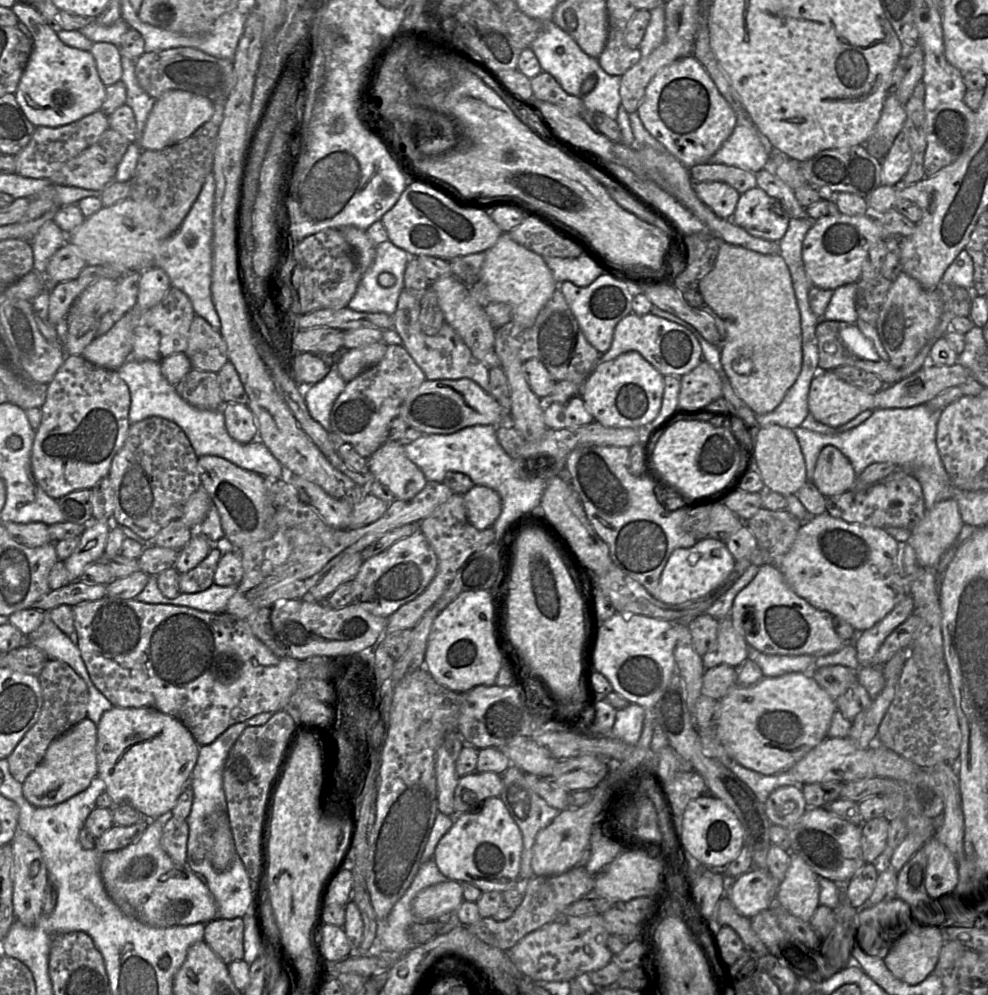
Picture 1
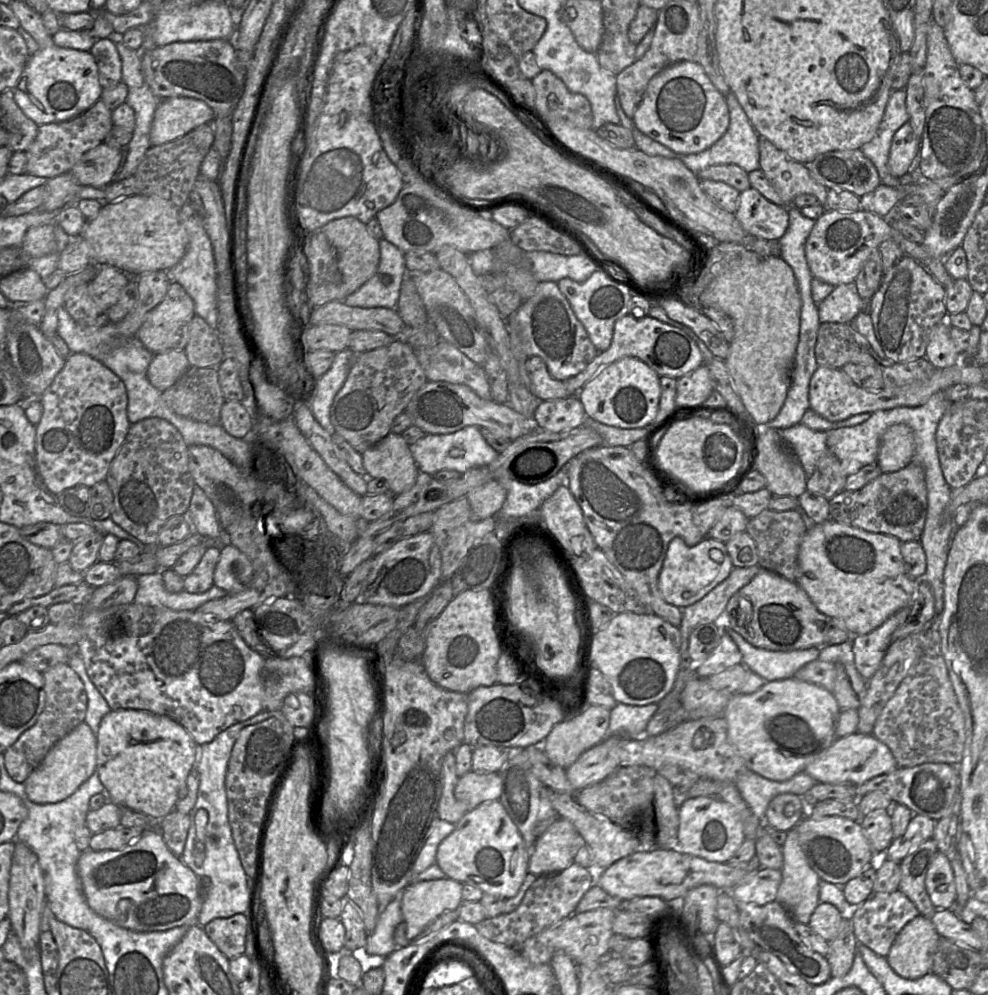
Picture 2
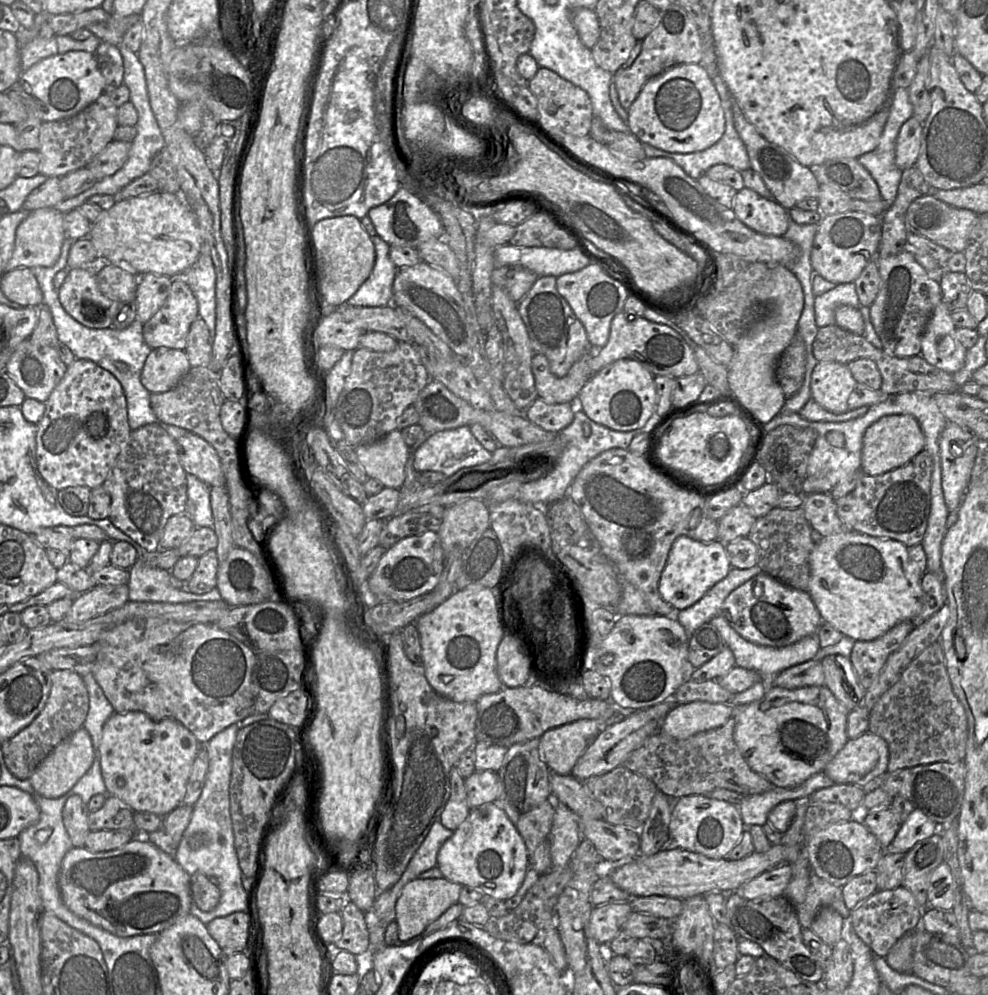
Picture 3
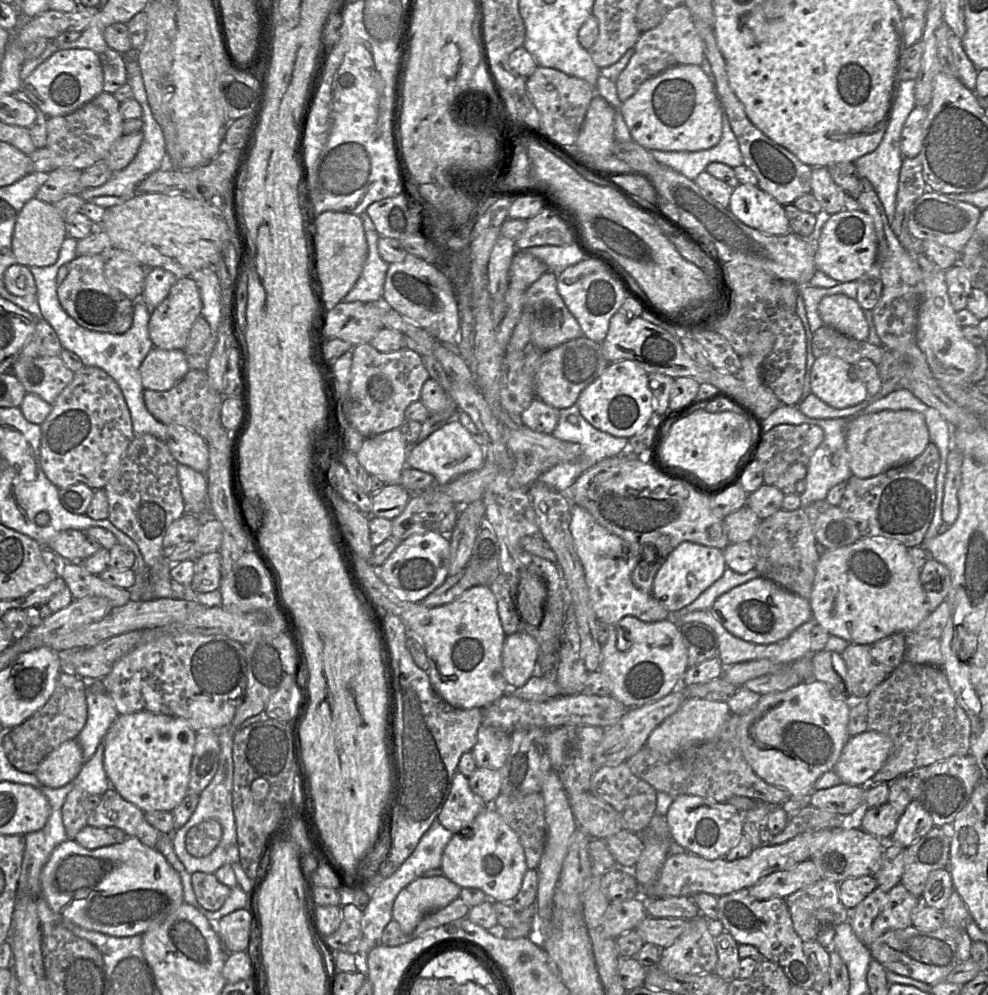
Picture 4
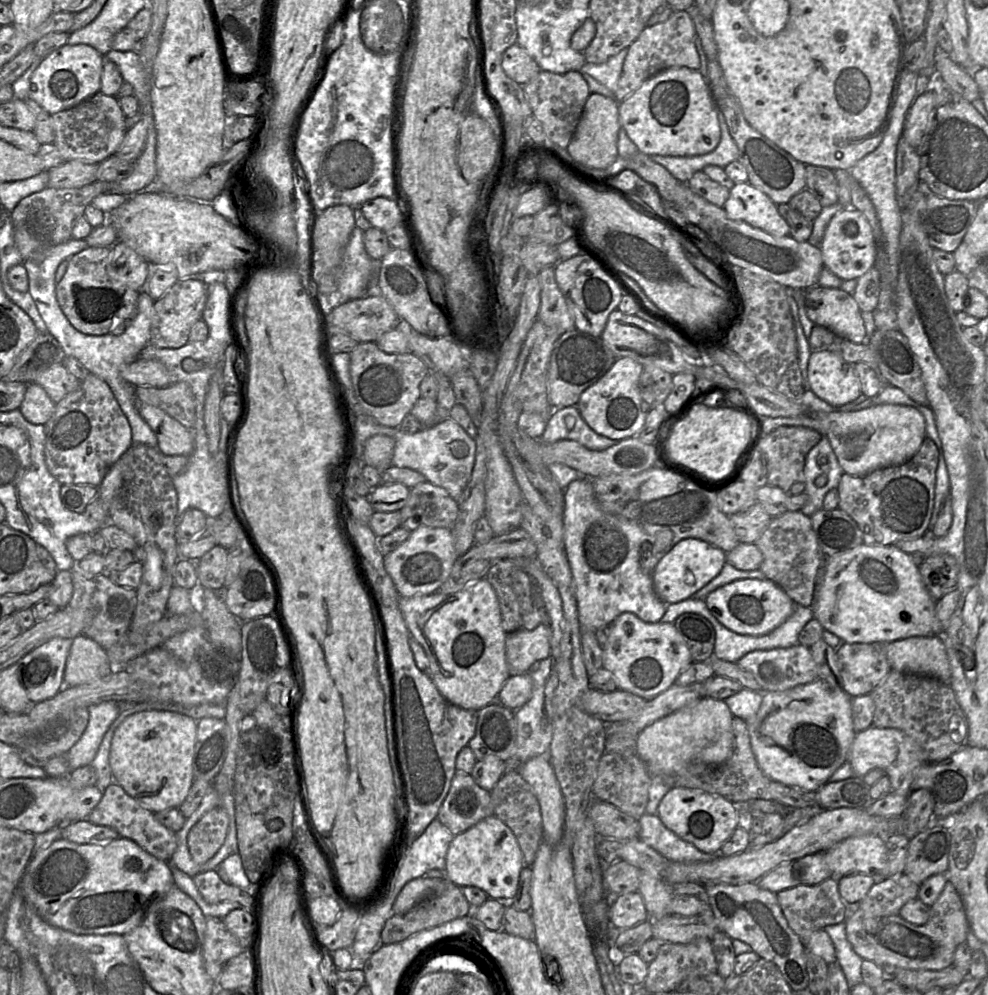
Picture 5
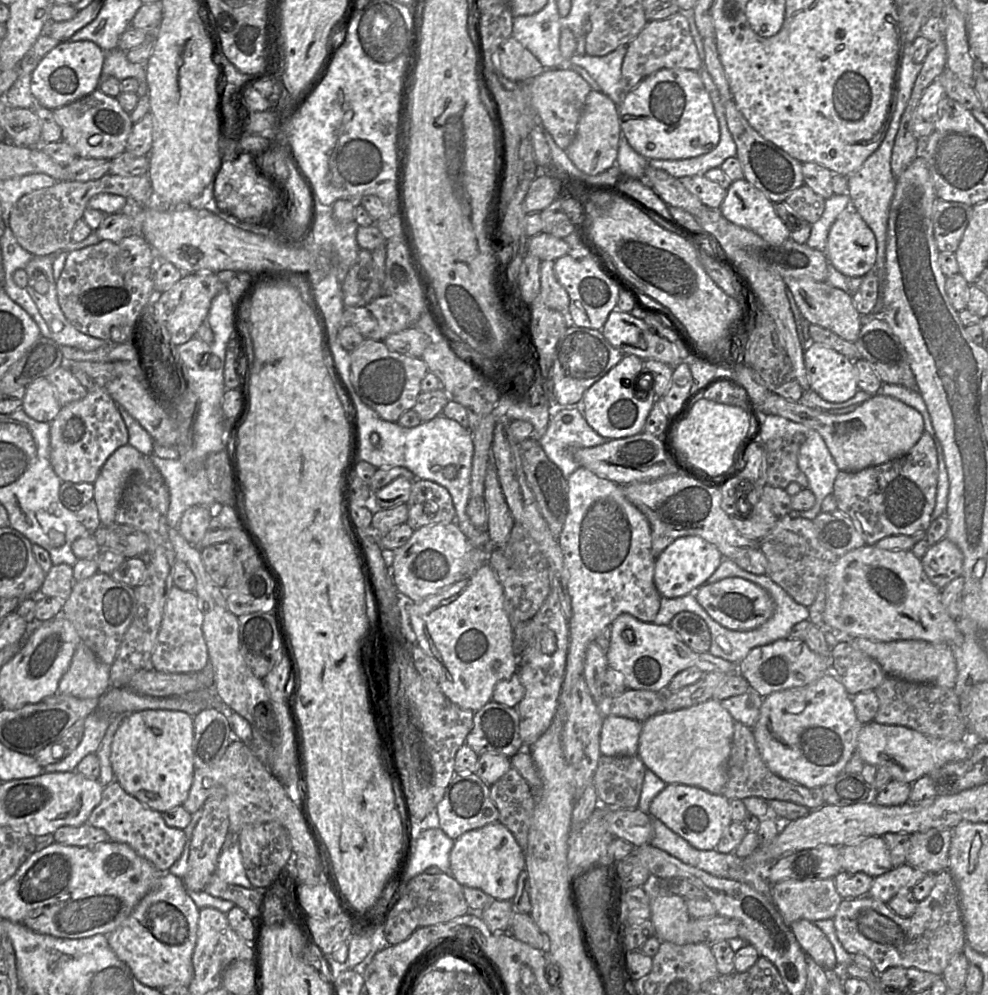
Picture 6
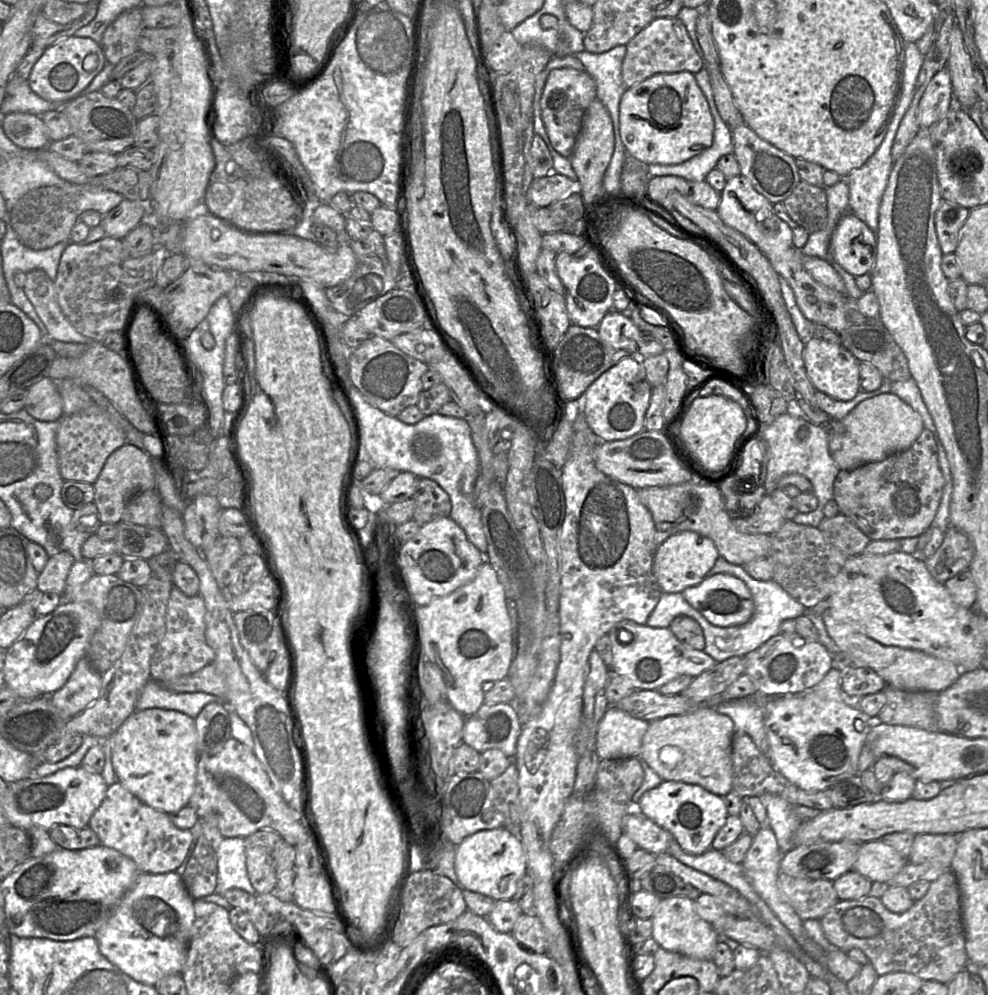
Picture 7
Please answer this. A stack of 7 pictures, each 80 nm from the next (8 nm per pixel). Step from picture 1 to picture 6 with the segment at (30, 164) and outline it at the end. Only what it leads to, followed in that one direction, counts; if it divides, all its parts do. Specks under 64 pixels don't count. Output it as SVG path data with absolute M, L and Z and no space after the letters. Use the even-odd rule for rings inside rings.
M99 88L87 96L53 110L54 119L62 130L62 140L69 144L78 158L111 160L126 149L134 123L116 97L104 94Z

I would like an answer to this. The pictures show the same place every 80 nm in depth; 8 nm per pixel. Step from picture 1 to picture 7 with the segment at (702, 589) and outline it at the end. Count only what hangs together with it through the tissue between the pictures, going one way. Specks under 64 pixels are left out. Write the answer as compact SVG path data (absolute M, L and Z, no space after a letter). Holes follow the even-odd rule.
M686 530L669 536L660 544L653 558L653 573L665 593L678 593L699 584L715 564L719 552L714 542L697 532Z

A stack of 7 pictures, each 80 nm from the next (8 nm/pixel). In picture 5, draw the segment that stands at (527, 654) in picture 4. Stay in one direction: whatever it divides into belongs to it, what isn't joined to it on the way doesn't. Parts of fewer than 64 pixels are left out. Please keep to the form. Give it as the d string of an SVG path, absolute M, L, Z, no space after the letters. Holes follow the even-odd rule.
M544 624L531 631L520 628L506 633L505 655L510 676L527 673L534 662L550 653L551 630Z

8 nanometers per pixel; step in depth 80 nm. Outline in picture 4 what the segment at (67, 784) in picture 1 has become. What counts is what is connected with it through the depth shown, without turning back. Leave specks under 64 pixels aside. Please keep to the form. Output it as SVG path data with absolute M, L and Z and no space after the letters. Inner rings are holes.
M68 740L49 754L35 772L42 786L57 789L73 782L84 765L76 740Z

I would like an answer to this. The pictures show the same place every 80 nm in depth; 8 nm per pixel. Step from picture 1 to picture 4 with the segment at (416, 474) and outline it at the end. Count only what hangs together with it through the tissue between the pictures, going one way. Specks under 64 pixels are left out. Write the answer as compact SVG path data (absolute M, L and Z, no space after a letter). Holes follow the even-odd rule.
M399 428L367 437L356 453L359 463L369 475L379 477L386 484L399 484L402 470L407 467L409 444Z

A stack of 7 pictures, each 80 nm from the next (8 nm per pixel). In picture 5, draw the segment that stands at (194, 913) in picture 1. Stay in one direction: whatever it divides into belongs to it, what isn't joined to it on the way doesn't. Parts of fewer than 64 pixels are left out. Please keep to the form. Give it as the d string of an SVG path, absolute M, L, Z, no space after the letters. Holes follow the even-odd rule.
M119 837L105 843L76 844L61 838L33 855L18 890L26 903L51 926L78 935L124 935L135 929L150 906L162 899L173 886L169 863L152 856L133 840Z

